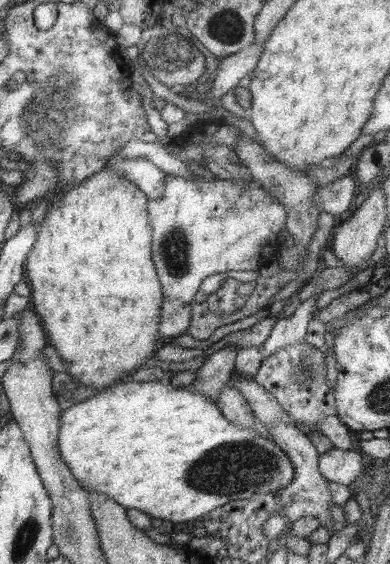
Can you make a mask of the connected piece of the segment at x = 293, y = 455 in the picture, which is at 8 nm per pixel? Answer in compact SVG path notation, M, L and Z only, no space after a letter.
M274 423L273 428L268 427L272 434L274 442L288 455L288 460L295 465L295 480L290 482L286 488L283 488L282 495L277 501L277 510L284 506L286 516L292 522L298 521L305 516L313 516L320 526L326 526L332 535L335 532L334 519L330 515L330 507L333 505L332 492L328 490L328 484L322 477L318 467L319 452L310 442L304 431L292 423Z

